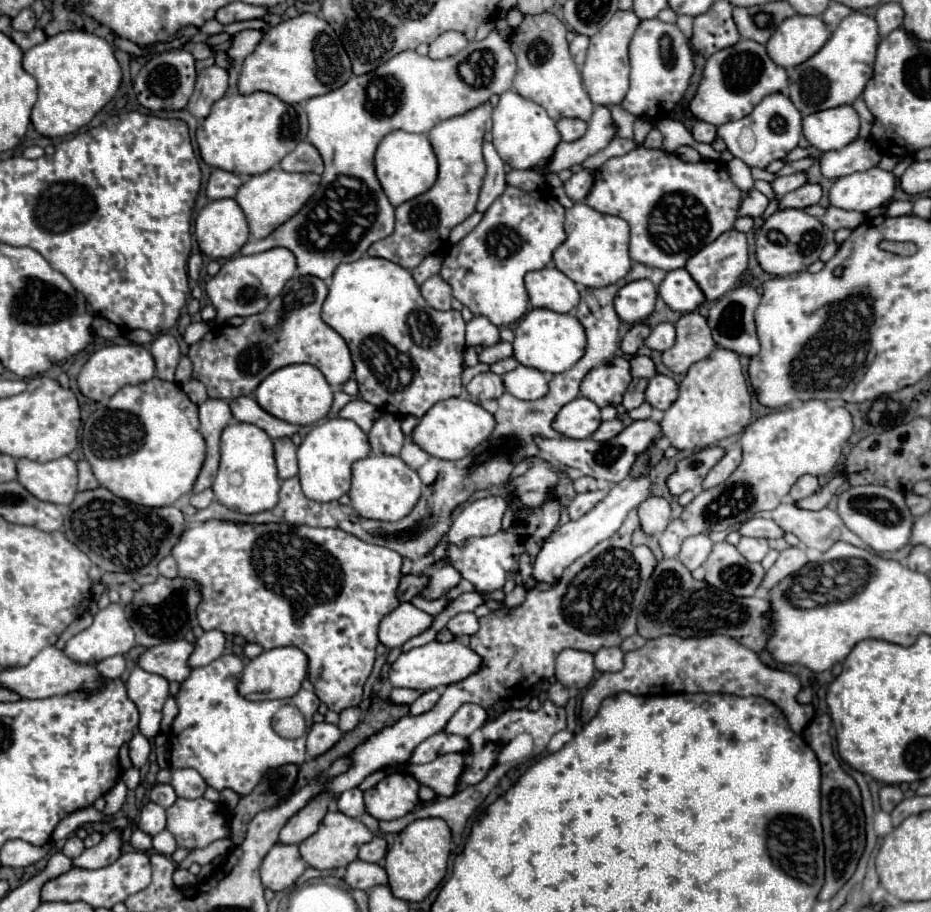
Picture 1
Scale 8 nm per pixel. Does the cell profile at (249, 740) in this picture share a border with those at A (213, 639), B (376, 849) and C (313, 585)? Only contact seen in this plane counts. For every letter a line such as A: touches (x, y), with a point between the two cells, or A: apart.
A: touches (210, 662)
B: apart
C: touches (315, 693)

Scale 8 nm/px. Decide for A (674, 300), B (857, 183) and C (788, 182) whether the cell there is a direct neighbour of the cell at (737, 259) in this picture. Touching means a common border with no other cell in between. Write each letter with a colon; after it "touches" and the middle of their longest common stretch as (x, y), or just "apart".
A: touches (696, 282)
B: apart
C: apart

